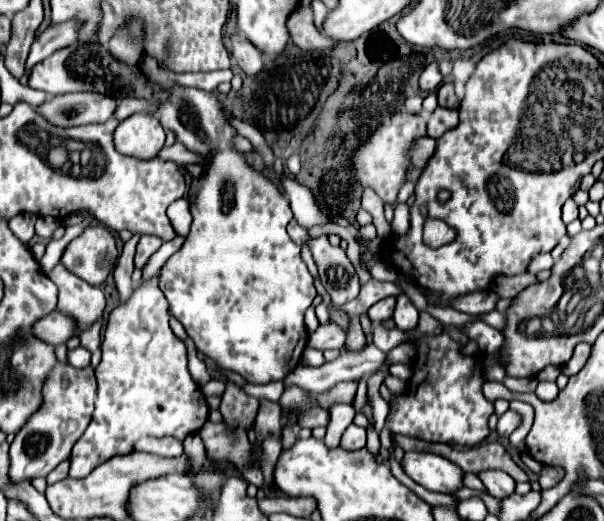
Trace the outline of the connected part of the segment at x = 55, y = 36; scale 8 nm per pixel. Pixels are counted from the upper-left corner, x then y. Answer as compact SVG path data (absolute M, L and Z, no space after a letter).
M74 18L72 22L62 22L62 24L50 24L32 44L30 56L26 60L26 76L20 80L22 84L26 84L28 80L28 72L34 64L42 62L44 58L48 58L52 52L70 46L76 42L78 38L78 30L80 30L80 22Z

